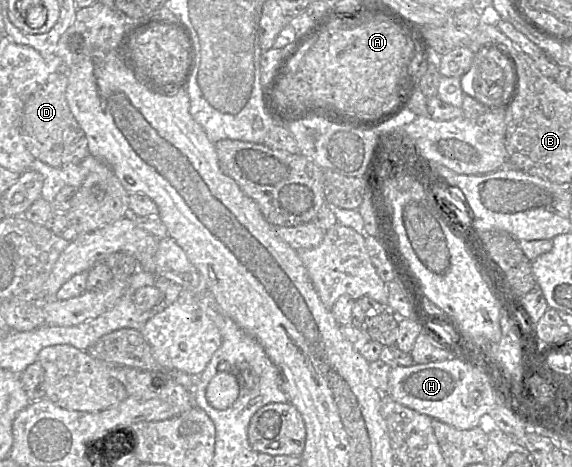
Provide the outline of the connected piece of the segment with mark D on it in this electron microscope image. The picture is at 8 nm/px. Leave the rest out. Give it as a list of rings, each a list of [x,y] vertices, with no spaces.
[[[67,70],[53,74],[28,98],[21,117],[20,131],[27,149],[35,159],[53,167],[80,163],[90,154],[87,137],[68,106],[67,85]]]

